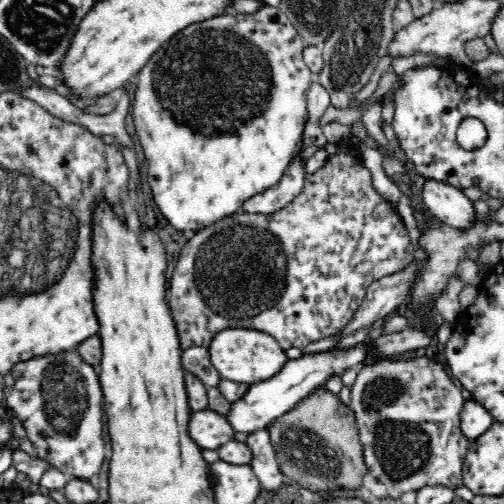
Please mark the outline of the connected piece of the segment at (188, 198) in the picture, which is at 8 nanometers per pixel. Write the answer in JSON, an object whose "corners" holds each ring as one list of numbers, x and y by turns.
{"corners":[[265,6,256,10,254,14,242,14,242,13,232,13,226,12,220,14,220,16,212,16,210,20,206,22,196,22,184,30,176,33,172,38,169,38,164,44,154,53,154,56,142,67,142,70,139,70,139,81,137,84,137,89,134,92,134,97,131,102,131,114,133,116,134,126,136,132,140,139,140,144,144,150,146,164,148,164,147,170,147,181,150,185,152,196,154,197,155,204,158,206,160,213,165,217,165,220,168,220,168,223,173,226,173,229,178,230,179,232,184,232,185,234,193,234,200,232,208,228,212,224,232,216,232,214,238,212,238,210,243,206,244,202,248,201,248,198,254,196,255,194,260,194,264,192,269,186,274,186,281,178,286,169,290,164,290,158,294,148,296,148,296,143,303,136,303,130,305,128,305,119,307,113,307,90,311,82,315,79,313,72,308,68,308,65,304,62,302,50,306,46,303,38,297,33,295,26,289,21,289,18,284,14,278,7,272,8,272,6]]}

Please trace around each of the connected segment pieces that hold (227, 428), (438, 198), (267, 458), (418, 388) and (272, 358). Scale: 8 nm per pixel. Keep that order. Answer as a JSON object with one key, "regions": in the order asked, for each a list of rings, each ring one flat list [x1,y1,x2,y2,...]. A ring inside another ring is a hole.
{"regions":[[[210,408,190,414,188,434,200,448,216,450,234,439,234,433,228,419]],[[424,180,422,200,438,221,454,226,458,231,468,231,473,228,475,219,473,202,462,193,439,180]],[[268,429,248,433,244,442,252,450,250,466,254,471,261,488,267,492,276,492,284,486,284,474,280,470,275,448,270,440]],[[424,354,408,360,372,361,358,369,348,405,355,414,364,462,370,474,384,484,390,497,398,499,400,494,416,492,424,486,442,485,452,490,463,486,462,466,471,443,460,429,460,413,465,401,460,390,461,386,444,363]],[[227,328,220,330,209,345,210,361,216,367,221,378,254,384,272,378,288,361,286,352,269,334,255,328]]]}

